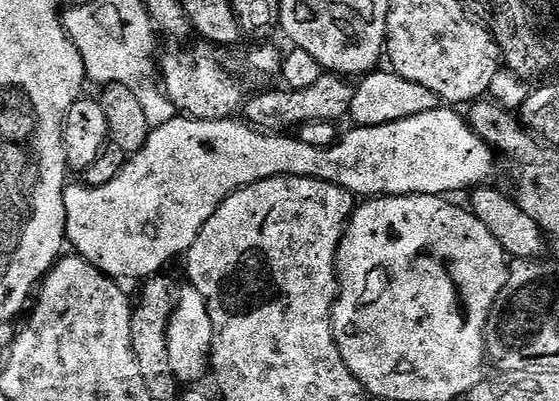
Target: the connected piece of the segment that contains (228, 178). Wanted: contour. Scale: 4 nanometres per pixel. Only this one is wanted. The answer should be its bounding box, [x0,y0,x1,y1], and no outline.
[62,107,495,282]

